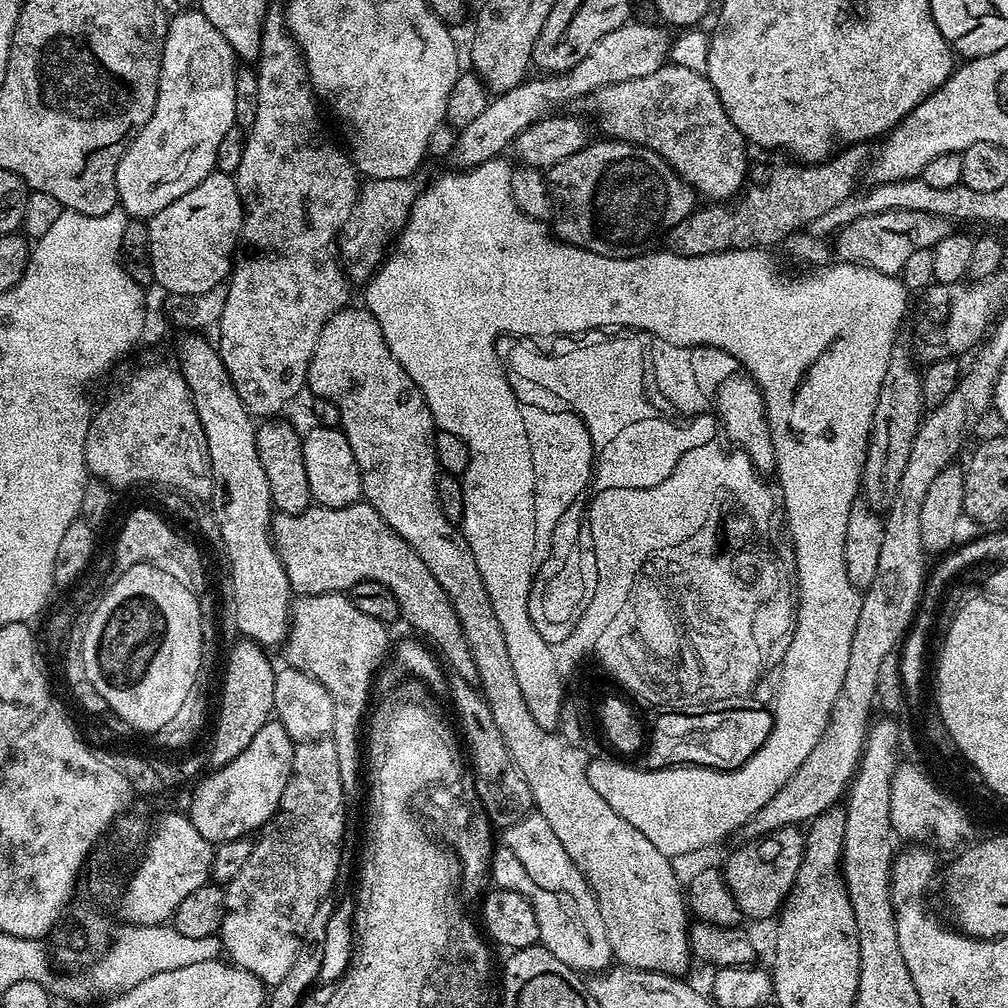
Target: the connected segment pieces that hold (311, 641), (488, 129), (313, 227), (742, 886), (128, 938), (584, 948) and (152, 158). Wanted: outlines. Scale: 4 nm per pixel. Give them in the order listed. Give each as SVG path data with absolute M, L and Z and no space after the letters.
M339 592L317 596L301 596L290 609L288 637L282 645L287 667L297 668L310 678L322 682L334 698L334 726L330 739L338 750L338 770L342 770L345 789L356 784L356 739L361 739L360 719L365 719L370 708L373 680L390 652L389 625L362 614L358 606Z
M627 22L619 26L616 30L611 30L605 37L594 46L592 50L580 62L573 66L567 72L557 72L555 74L545 75L545 80L525 79L524 83L514 86L514 90L506 90L499 94L493 95L489 99L486 110L482 110L482 115L474 118L474 122L470 122L470 126L459 129L455 133L451 159L457 160L461 169L473 168L482 162L490 162L497 159L507 148L511 149L515 145L518 134L522 134L522 130L526 130L526 126L530 126L534 122L543 120L549 115L559 104L568 104L571 100L576 100L579 96L594 94L600 88L605 88L611 84L618 82L630 82L634 78L646 78L646 74L654 74L654 70L658 70L669 59L670 56L670 32L667 27L659 26L655 28L652 24L634 24L635 22Z
M269 7L262 30L260 59L255 61L254 71L258 78L258 114L254 117L254 126L247 129L244 137L242 160L234 175L236 189L244 207L244 227L240 229L242 247L235 257L231 273L226 281L228 293L226 294L226 306L222 306L222 314L218 321L218 329L220 328L218 347L222 362L234 382L234 390L238 390L238 398L242 398L242 402L247 406L253 417L272 418L283 413L280 411L300 391L302 393L305 391L310 358L314 354L316 343L322 334L322 326L335 312L340 311L349 303L348 287L350 287L350 281L345 276L339 259L334 255L334 245L337 243L341 228L354 210L357 195L362 187L362 180L357 173L356 165L352 162L351 155L345 149L343 152L328 137L328 132L324 129L324 120L320 117L321 105L318 103L316 93L312 91L311 84L308 83L308 68L304 64L304 55L300 52L300 48L296 45L296 39L292 37L292 32L288 28L288 17L283 7Z
M794 827L771 832L769 836L757 836L741 843L741 848L722 864L724 881L747 919L749 916L752 920L771 921L779 913L802 866L804 835L799 827Z
M168 924L124 926L120 933L111 937L102 955L91 965L92 988L104 994L119 994L146 982L154 974L166 970L179 970L182 966L194 966L194 962L210 962L221 955L222 945L219 935L206 938L189 938L178 934L178 930Z
M529 814L499 833L492 853L490 880L497 888L522 894L534 906L540 944L558 962L566 962L566 966L581 974L599 974L613 963L610 938L606 938L606 926L602 926L592 888L582 870L574 866L570 854L566 854L562 842L558 842L554 830L550 830L546 818Z
M189 10L175 13L169 19L168 37L164 40L164 53L160 63L158 102L154 102L154 114L150 114L150 122L146 122L146 126L142 126L142 130L128 141L116 167L116 198L119 207L123 208L129 217L151 218L154 214L158 214L158 210L166 210L166 206L170 206L170 202L182 198L182 194L186 194L186 190L194 190L194 186L198 186L198 182L205 180L215 169L218 146L221 145L226 132L236 123L236 115L234 114L234 78L236 77L237 67L238 61L232 55L231 46L226 42L226 38L222 38L222 34L218 34L218 30L214 30L210 18L206 18L198 10Z

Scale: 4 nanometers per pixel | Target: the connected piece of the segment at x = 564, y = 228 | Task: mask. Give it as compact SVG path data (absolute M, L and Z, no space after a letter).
M600 138L597 144L590 142L578 154L570 154L547 169L546 179L552 199L550 228L556 239L606 258L634 258L653 251L659 245L656 243L661 243L662 237L698 204L697 193L654 150L624 140Z

